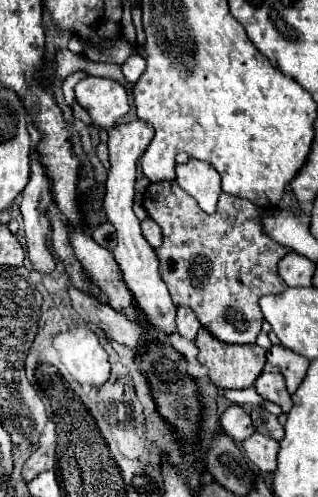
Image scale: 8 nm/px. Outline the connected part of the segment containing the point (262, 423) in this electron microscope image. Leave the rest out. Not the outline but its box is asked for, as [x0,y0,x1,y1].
[250,406,284,440]

